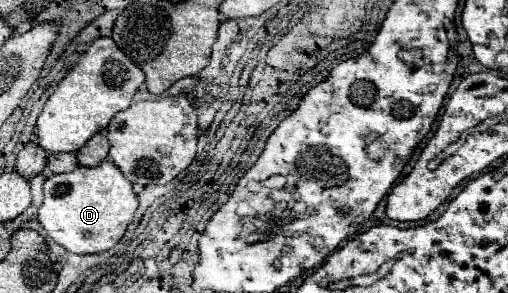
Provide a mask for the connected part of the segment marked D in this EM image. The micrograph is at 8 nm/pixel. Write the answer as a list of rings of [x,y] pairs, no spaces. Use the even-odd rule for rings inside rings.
[[[104,159],[98,167],[76,167],[66,175],[52,175],[44,183],[44,203],[38,211],[38,221],[46,233],[70,253],[102,253],[114,247],[132,223],[138,209],[138,197],[132,183],[120,169]]]

